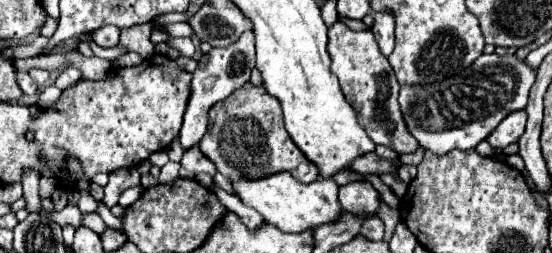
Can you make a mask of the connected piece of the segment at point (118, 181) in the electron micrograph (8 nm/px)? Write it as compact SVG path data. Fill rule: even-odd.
M122 168L122 170L116 170L110 174L110 182L106 186L106 192L104 192L104 198L108 198L108 208L116 206L118 204L118 198L122 194L122 190L134 186L134 184L140 184L138 180L138 170L136 168Z

